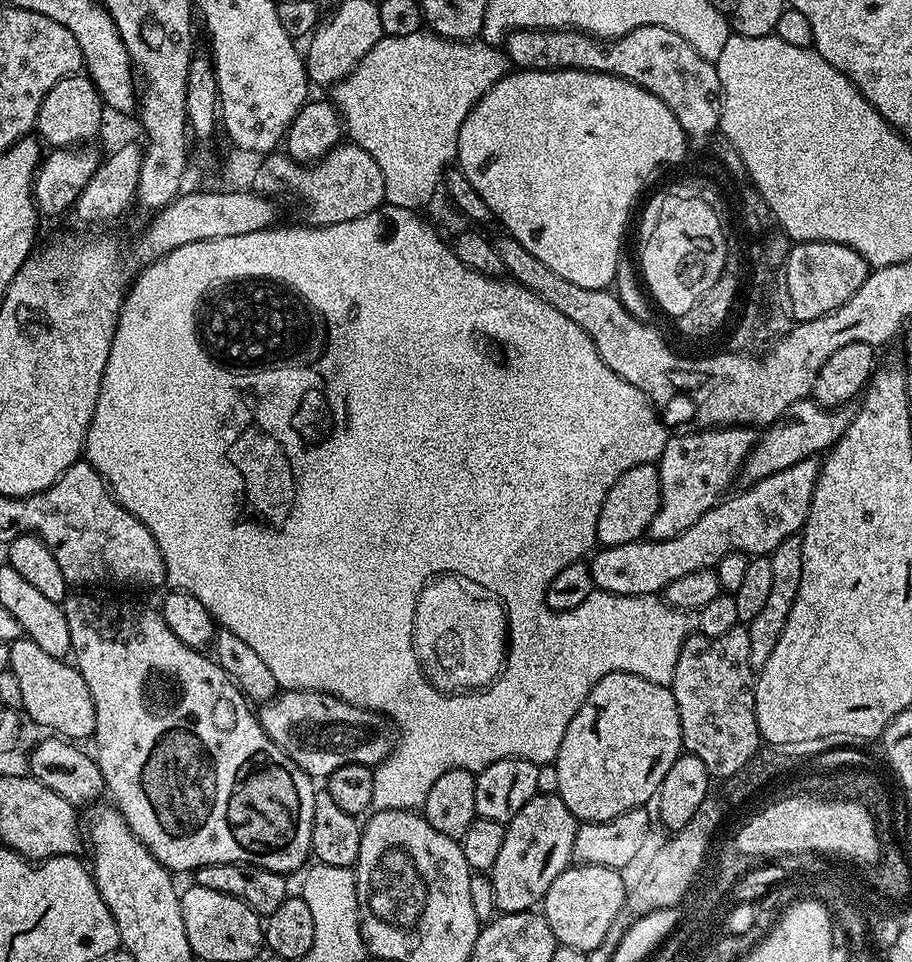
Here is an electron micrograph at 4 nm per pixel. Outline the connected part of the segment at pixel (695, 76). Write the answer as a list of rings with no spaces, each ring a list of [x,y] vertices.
[[[638,26],[638,30],[630,30],[625,36],[611,38],[601,38],[574,28],[517,28],[516,31],[507,33],[502,48],[507,53],[509,61],[520,70],[556,72],[559,68],[573,68],[583,72],[610,74],[634,82],[657,96],[662,102],[666,102],[674,118],[678,118],[685,136],[693,141],[707,141],[720,127],[722,93],[715,63],[702,58],[702,54],[698,54],[695,46],[686,42],[682,34],[674,34],[674,30],[666,26]]]

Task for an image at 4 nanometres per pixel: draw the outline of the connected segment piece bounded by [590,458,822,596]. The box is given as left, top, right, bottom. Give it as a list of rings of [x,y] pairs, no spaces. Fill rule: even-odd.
[[[816,458],[799,460],[792,466],[786,466],[784,470],[778,470],[776,474],[770,474],[766,478],[749,483],[745,492],[721,499],[720,503],[706,510],[702,518],[698,518],[698,522],[690,526],[690,530],[682,530],[682,534],[674,538],[665,540],[641,538],[601,547],[599,549],[601,552],[597,551],[590,560],[593,585],[599,591],[609,592],[615,596],[651,596],[663,593],[664,587],[674,578],[682,578],[682,574],[690,574],[694,570],[703,568],[715,569],[716,563],[727,552],[735,550],[749,557],[768,556],[786,538],[797,535],[803,529],[821,467],[821,461]]]

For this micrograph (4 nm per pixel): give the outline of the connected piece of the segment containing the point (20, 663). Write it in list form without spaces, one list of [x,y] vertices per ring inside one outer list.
[[[27,638],[10,644],[8,666],[22,690],[21,709],[35,727],[37,724],[40,728],[48,728],[44,730],[73,742],[84,742],[87,736],[89,739],[95,733],[96,706],[79,668],[67,659],[48,654],[38,642]]]

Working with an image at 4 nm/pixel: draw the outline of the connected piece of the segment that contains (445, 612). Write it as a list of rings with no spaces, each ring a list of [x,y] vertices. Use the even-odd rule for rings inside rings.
[[[440,574],[424,585],[418,598],[418,606],[414,614],[414,634],[412,640],[416,644],[416,657],[420,660],[423,675],[428,677],[433,687],[444,692],[475,690],[487,687],[492,683],[492,660],[496,666],[503,665],[506,656],[503,651],[492,656],[492,648],[507,647],[508,613],[504,601],[478,582],[465,576]]]

